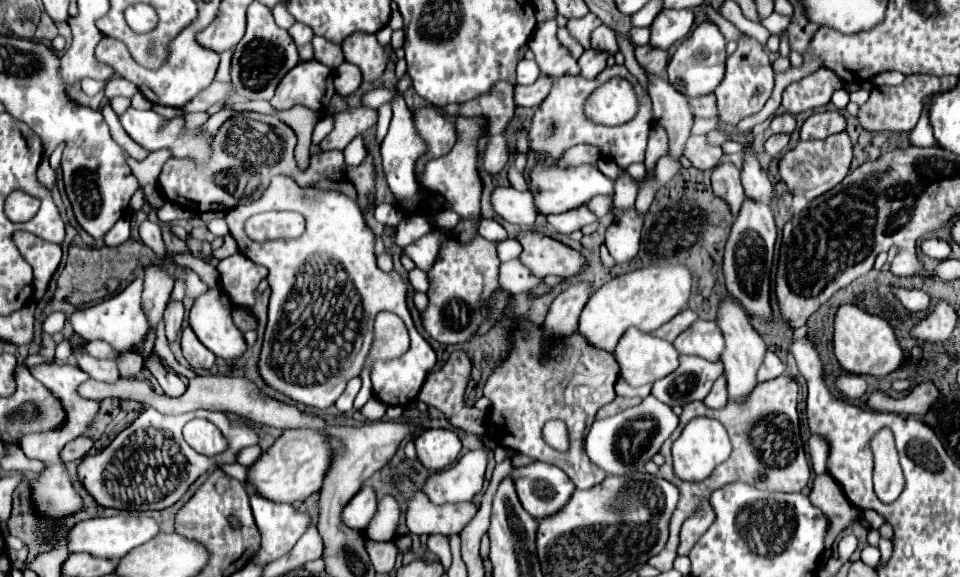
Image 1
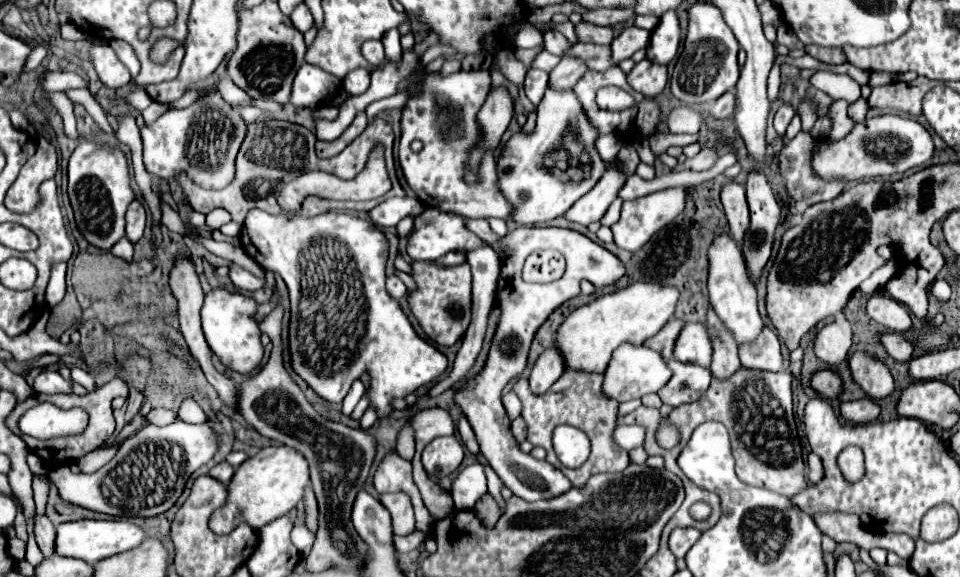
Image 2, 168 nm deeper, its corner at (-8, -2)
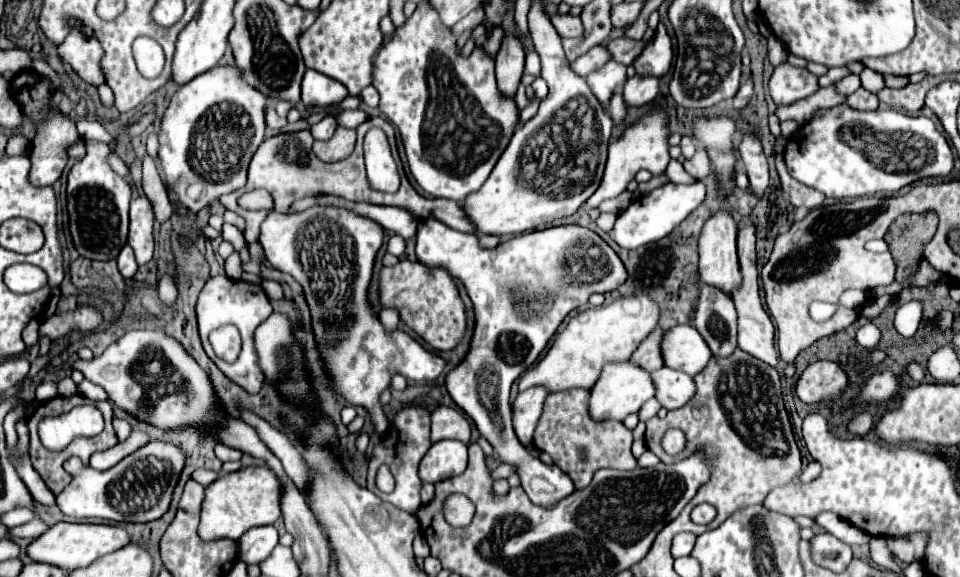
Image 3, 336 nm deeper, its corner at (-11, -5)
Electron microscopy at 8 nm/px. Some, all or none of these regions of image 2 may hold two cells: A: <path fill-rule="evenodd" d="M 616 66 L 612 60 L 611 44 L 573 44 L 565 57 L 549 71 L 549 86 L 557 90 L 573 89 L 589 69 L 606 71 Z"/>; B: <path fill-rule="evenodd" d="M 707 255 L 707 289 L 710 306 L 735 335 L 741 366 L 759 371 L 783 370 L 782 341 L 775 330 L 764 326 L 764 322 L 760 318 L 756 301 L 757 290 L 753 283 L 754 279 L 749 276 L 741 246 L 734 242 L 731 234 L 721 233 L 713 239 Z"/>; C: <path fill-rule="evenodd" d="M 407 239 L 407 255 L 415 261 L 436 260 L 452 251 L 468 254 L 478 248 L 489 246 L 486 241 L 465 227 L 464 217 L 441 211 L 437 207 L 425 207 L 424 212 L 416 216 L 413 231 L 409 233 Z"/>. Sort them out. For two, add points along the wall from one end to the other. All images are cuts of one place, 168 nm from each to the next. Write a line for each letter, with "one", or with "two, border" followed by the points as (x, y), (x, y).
A: two, border (566, 53), (581, 58), (589, 68)
B: two, border (764, 326), (753, 339), (740, 343), (737, 346)
C: one

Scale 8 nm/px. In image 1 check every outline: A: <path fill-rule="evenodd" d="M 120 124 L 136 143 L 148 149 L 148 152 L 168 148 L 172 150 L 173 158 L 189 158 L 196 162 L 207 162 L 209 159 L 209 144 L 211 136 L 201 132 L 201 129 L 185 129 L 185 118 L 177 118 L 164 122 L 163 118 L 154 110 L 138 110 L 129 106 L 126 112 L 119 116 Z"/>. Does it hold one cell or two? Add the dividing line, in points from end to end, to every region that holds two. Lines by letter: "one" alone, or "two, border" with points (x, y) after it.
A: one

